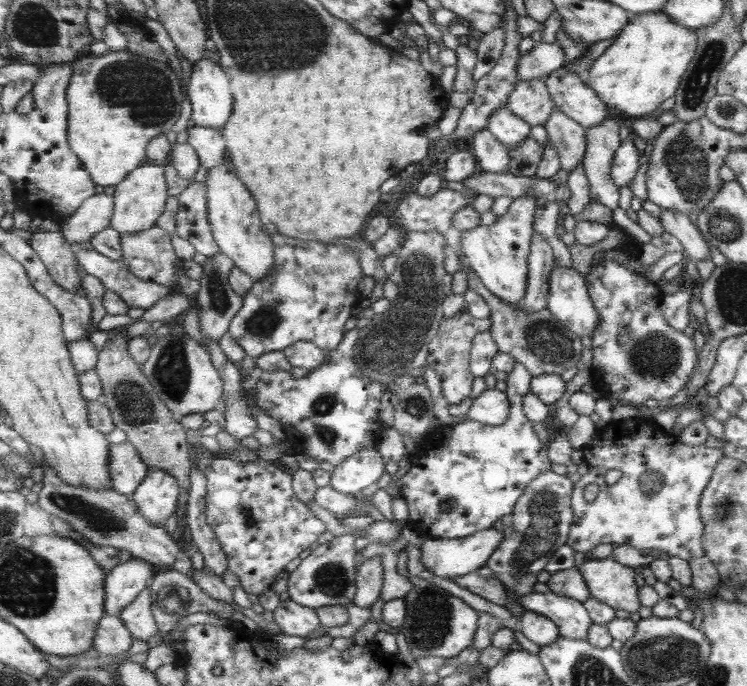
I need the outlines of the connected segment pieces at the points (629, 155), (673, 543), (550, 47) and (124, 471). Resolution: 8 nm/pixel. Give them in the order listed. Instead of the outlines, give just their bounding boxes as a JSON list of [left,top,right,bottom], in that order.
[[611,136,641,188],[566,418,723,596],[516,41,564,81],[112,442,152,497]]

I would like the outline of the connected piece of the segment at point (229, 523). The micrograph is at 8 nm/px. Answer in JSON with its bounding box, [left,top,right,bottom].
[206,457,328,597]

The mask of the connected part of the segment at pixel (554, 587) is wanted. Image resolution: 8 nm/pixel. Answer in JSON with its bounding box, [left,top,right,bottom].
[546,566,591,603]

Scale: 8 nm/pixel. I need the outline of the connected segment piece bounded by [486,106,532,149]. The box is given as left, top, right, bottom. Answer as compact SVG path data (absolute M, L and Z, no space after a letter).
M502 106L488 120L488 132L491 132L507 149L516 148L522 140L530 136L530 124L521 117L514 116L508 106Z

